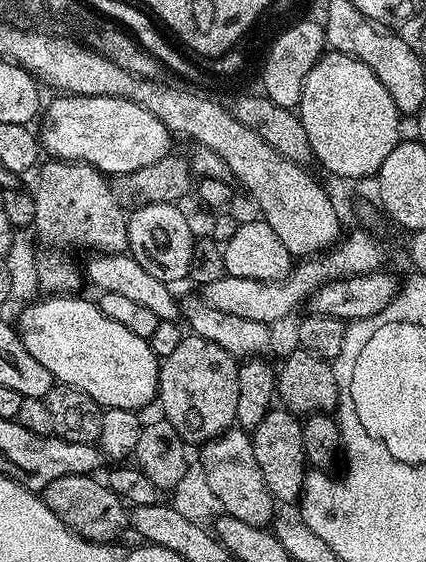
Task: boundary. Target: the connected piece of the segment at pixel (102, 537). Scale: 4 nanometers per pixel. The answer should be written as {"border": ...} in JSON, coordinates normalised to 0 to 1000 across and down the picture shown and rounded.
{"border":[[[162,845],[131,849],[122,863],[96,875],[94,886],[108,893],[113,906],[141,920],[157,941],[181,948],[190,959],[218,966],[268,966],[284,961],[300,934],[300,902],[237,851],[221,845]]]}

